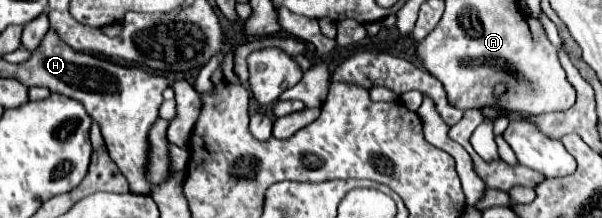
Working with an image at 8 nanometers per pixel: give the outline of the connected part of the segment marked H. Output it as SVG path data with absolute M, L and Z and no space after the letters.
M47 31L41 45L23 67L29 71L29 77L21 79L27 83L27 87L47 87L53 93L79 101L87 109L91 119L101 127L109 155L127 177L129 191L147 195L151 191L151 183L145 177L149 147L147 133L153 121L159 117L159 105L163 103L167 79L161 75L151 75L141 67L117 65L89 53L77 53L69 49L69 45L65 45L53 31Z

